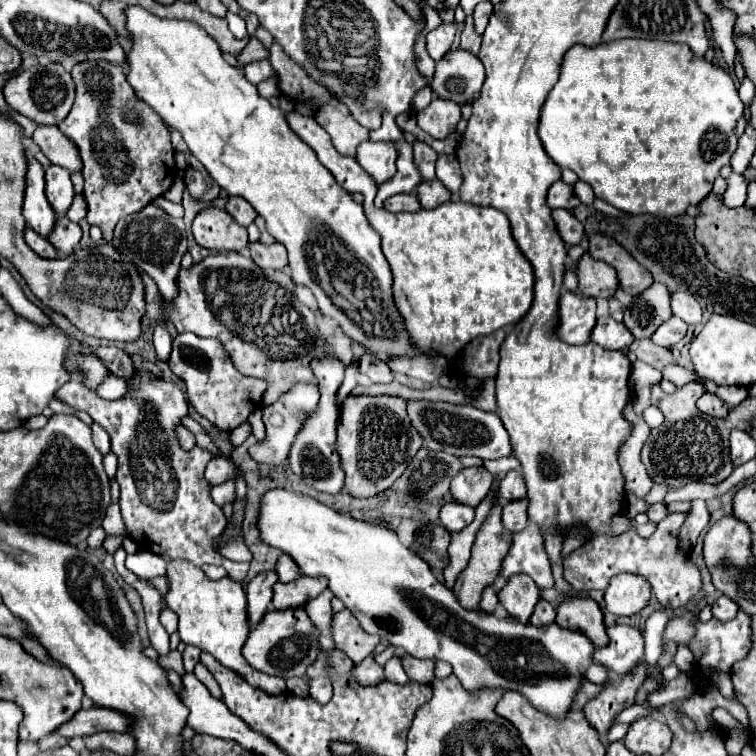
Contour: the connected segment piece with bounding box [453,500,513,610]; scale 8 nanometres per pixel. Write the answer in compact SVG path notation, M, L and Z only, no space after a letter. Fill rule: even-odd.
M495 500L489 516L485 518L485 522L481 524L481 528L477 530L469 564L467 564L467 568L459 574L459 578L457 578L457 582L455 582L455 588L453 588L459 604L461 604L465 610L475 610L475 608L479 606L479 602L481 602L481 592L483 592L483 588L495 584L495 580L497 580L497 576L499 576L499 572L501 572L501 562L503 562L503 558L507 556L507 552L509 552L509 548L511 548L511 540L513 540L513 534L511 534L507 528L503 528L503 524L501 524L501 504Z

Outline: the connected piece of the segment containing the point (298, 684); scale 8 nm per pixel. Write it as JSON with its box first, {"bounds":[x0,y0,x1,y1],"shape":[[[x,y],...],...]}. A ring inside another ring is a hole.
{"bounds":[287,678,309,696],"shape":[[[291,678],[287,680],[287,688],[289,692],[293,692],[295,696],[309,696],[307,692],[307,682],[303,678]]]}

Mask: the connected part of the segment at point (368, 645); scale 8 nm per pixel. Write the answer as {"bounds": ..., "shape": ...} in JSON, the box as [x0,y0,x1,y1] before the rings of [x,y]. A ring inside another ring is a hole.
{"bounds":[331,608,381,664],"shape":[[[347,608],[333,614],[331,632],[333,632],[335,646],[341,648],[355,664],[365,660],[373,652],[373,648],[381,642],[379,636],[371,636],[367,632],[361,632],[357,618]]]}

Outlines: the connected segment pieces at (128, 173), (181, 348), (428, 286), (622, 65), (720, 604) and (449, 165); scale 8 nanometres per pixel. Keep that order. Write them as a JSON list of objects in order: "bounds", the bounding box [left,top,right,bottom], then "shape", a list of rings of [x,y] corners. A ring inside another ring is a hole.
[{"bounds":[59,62,177,242],"shape":[[[81,62],[71,70],[73,82],[77,86],[77,96],[75,96],[75,104],[71,114],[59,124],[59,130],[77,144],[81,160],[83,160],[83,180],[85,180],[85,200],[89,204],[87,210],[87,222],[91,226],[99,226],[103,232],[103,238],[107,242],[113,240],[113,230],[115,224],[129,216],[139,212],[141,208],[145,208],[151,200],[159,198],[161,194],[165,194],[177,174],[177,166],[175,166],[175,150],[171,146],[169,140],[169,130],[165,128],[163,120],[157,116],[157,112],[153,108],[149,108],[149,104],[145,104],[143,100],[139,100],[131,88],[131,84],[125,80],[123,68],[117,68],[109,62]],[[125,110],[135,110],[141,118],[139,124],[129,124],[123,120],[123,112]]]},{"bounds":[169,334,267,430],"shape":[[[177,334],[177,338],[173,340],[173,350],[171,350],[171,356],[169,356],[169,368],[175,376],[179,376],[185,386],[187,386],[187,400],[189,404],[207,420],[213,420],[213,424],[221,430],[233,430],[237,428],[243,420],[247,420],[247,416],[257,410],[261,406],[261,398],[263,398],[263,392],[267,388],[267,384],[263,380],[257,380],[257,378],[247,378],[247,376],[241,376],[237,374],[237,370],[233,368],[233,362],[227,358],[227,352],[225,348],[221,348],[221,344],[217,344],[215,340],[209,340],[209,338],[199,338],[199,336],[193,336],[193,334]]]},{"bounds":[287,112,533,356],"shape":[[[289,112],[287,122],[315,150],[319,162],[335,176],[335,180],[343,188],[347,188],[349,193],[358,192],[364,196],[365,216],[371,222],[371,226],[379,232],[383,254],[391,264],[395,304],[403,314],[405,326],[417,348],[421,350],[433,348],[443,356],[453,356],[473,338],[493,334],[495,330],[509,324],[517,324],[527,314],[533,300],[533,268],[517,248],[505,214],[501,214],[497,208],[473,206],[461,200],[447,200],[445,204],[433,210],[419,210],[419,212],[393,214],[387,210],[379,210],[373,206],[377,185],[369,174],[363,172],[363,168],[357,164],[355,158],[339,156],[331,146],[329,134],[325,134],[325,130],[319,124],[315,124],[311,116]]]},{"bounds":[539,38,743,216],"shape":[[[625,38],[625,40],[617,40],[617,42],[609,42],[609,44],[601,44],[597,48],[585,48],[585,46],[573,46],[563,62],[561,62],[561,70],[559,70],[559,78],[551,90],[551,94],[547,96],[547,102],[541,108],[541,116],[539,116],[539,140],[545,148],[545,152],[549,154],[549,158],[559,166],[559,168],[569,168],[573,170],[579,180],[587,182],[595,196],[601,198],[603,202],[615,206],[621,212],[639,216],[639,214],[653,214],[653,216],[679,216],[685,214],[689,206],[697,206],[701,204],[713,190],[713,182],[719,176],[719,170],[723,166],[729,164],[731,154],[737,148],[737,136],[735,136],[735,126],[739,122],[739,118],[743,116],[743,102],[739,100],[737,88],[729,76],[729,72],[725,68],[721,68],[715,62],[707,62],[705,58],[699,58],[691,52],[691,48],[687,48],[687,44],[673,44],[673,42],[659,42],[659,40],[639,40],[639,38]],[[561,94],[561,98],[565,100],[567,108],[559,110],[551,110],[549,100],[557,98]]]},{"bounds":[711,596,739,620],"shape":[[[721,596],[713,606],[711,606],[711,612],[717,620],[731,620],[739,610],[737,610],[737,604],[733,600],[729,600],[727,596]]]},{"bounds":[437,154,463,198],"shape":[[[441,154],[439,160],[437,160],[437,178],[451,190],[451,194],[457,198],[459,194],[459,186],[463,182],[463,176],[461,176],[461,168],[457,164],[457,158],[451,154]]]}]

